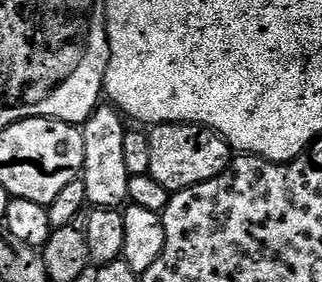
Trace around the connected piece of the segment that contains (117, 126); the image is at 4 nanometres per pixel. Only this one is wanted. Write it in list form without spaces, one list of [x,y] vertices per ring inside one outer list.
[[[99,105],[83,124],[83,178],[89,203],[93,207],[120,208],[128,200],[130,175],[123,154],[123,137],[127,130],[127,123],[124,122],[126,120],[116,107]]]

